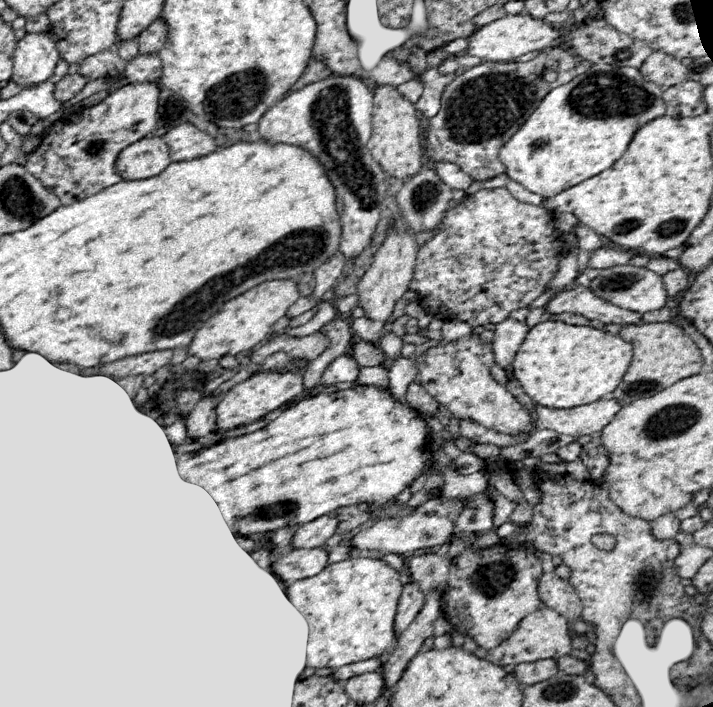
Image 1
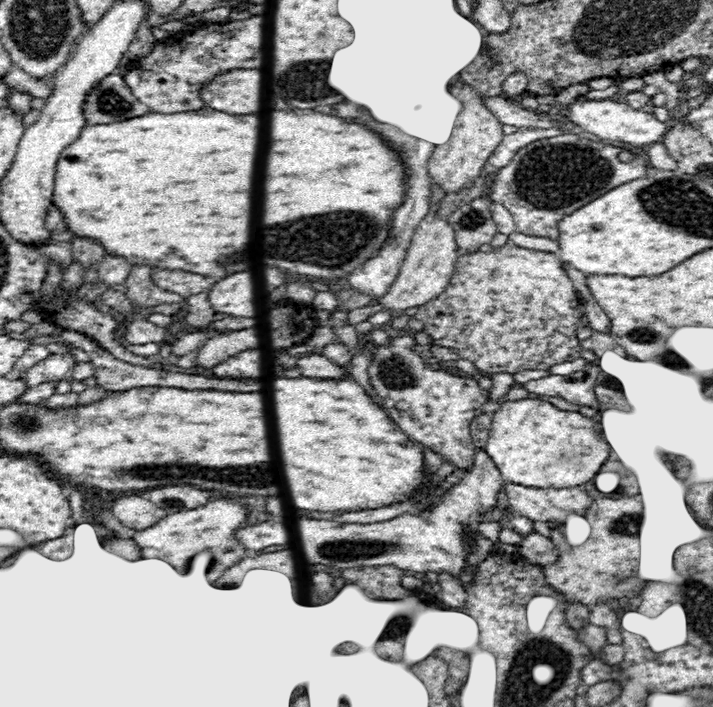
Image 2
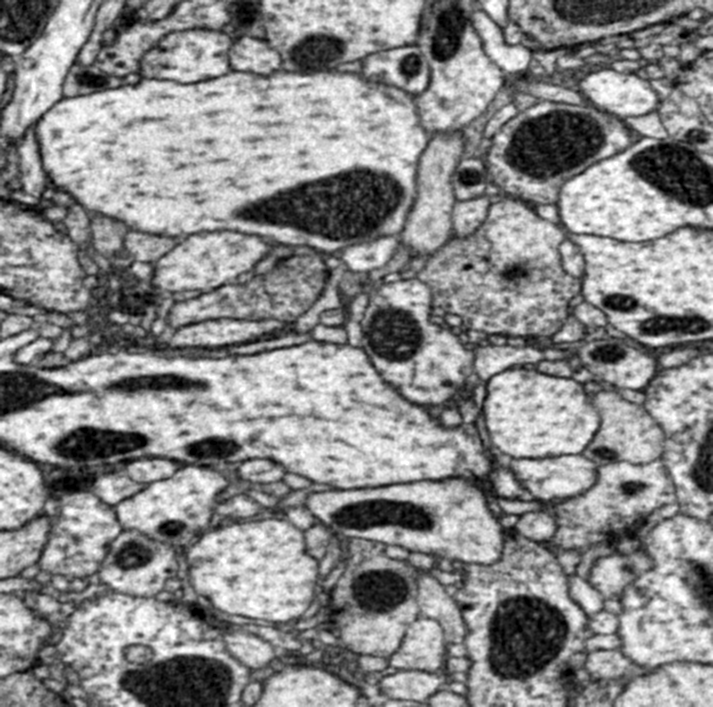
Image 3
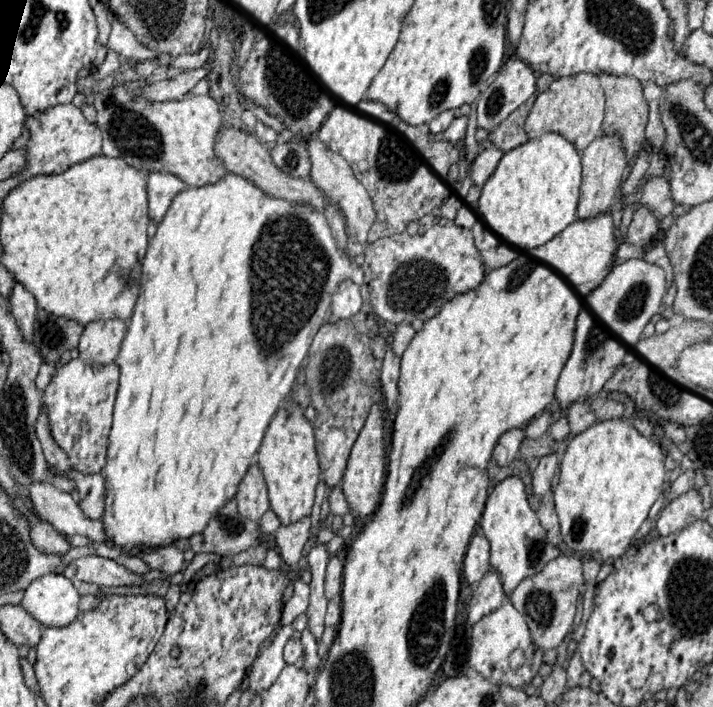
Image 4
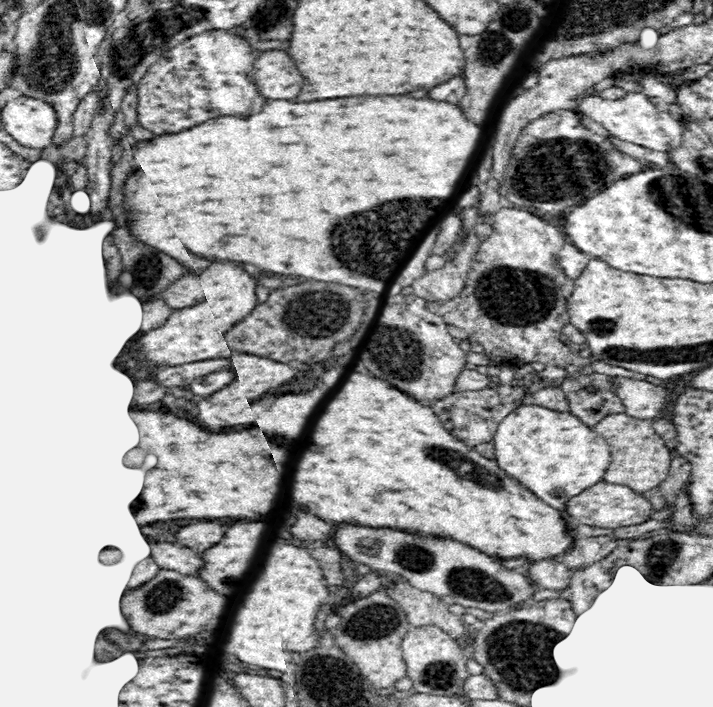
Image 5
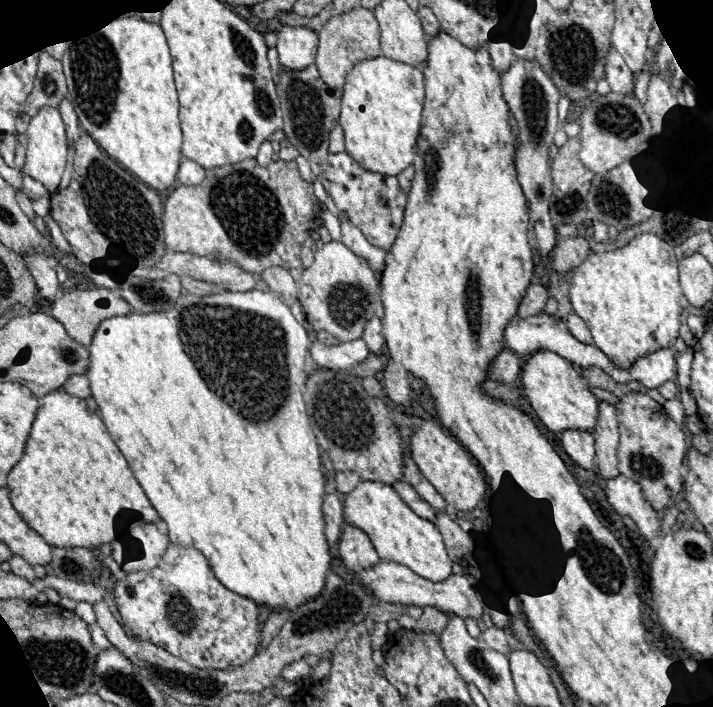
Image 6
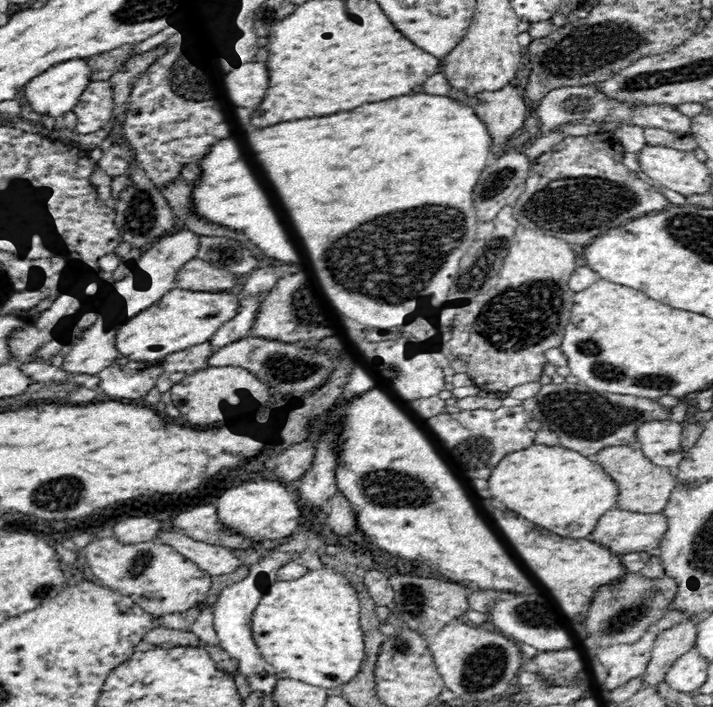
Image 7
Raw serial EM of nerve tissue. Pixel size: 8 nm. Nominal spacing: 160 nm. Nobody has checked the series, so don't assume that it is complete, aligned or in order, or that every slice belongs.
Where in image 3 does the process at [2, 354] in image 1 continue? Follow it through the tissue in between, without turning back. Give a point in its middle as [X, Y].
[38, 75]

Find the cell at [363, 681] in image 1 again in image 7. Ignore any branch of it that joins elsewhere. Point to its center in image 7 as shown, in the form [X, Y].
[306, 702]

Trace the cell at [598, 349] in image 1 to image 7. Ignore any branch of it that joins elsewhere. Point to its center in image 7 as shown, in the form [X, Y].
[560, 489]

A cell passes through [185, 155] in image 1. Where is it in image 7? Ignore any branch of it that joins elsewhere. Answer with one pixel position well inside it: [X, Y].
[245, 87]

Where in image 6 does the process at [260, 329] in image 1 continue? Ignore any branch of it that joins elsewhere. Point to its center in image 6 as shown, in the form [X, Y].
[398, 533]

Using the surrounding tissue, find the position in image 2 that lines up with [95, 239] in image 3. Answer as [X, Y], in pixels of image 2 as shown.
[128, 272]

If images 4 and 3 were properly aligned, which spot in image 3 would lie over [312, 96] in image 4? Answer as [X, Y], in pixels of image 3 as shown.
[536, 173]

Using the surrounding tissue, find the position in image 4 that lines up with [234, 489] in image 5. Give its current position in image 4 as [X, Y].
[450, 510]

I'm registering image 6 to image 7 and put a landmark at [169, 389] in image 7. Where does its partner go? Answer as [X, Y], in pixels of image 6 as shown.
[474, 517]

